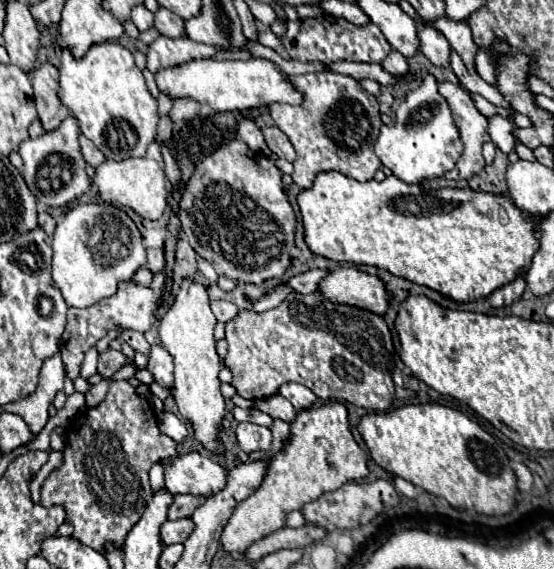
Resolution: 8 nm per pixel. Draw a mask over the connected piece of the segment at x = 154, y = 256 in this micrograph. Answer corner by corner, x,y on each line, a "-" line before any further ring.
159,247
159,249
147,249
147,257
149,257
147,265
149,265
149,269
151,269
153,273
157,273
157,271
165,269
165,257
163,257
163,247

